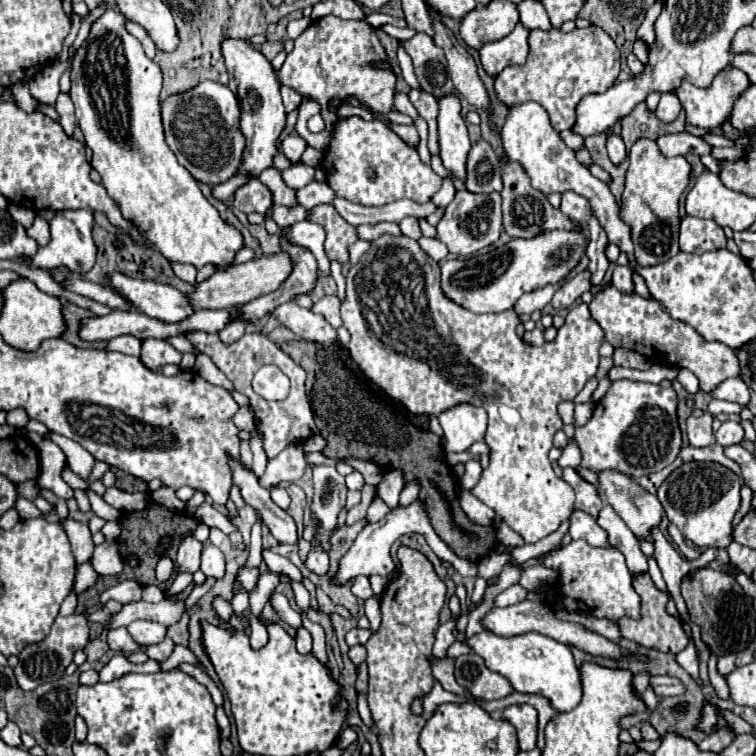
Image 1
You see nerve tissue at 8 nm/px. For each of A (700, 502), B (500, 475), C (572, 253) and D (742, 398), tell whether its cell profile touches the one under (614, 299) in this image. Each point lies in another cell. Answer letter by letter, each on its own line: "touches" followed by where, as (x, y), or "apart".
A: apart
B: touches (597, 322)
C: apart
D: touches (723, 382)

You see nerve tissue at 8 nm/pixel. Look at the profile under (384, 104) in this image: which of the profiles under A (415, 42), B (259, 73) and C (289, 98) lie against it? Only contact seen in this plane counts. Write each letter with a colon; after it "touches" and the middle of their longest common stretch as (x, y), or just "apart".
A: apart
B: touches (278, 78)
C: touches (293, 88)

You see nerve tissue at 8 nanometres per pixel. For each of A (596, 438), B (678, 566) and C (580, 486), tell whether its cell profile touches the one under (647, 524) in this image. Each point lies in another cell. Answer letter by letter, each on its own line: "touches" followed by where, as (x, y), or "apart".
A: touches (618, 471)
B: touches (652, 534)
C: touches (601, 494)

